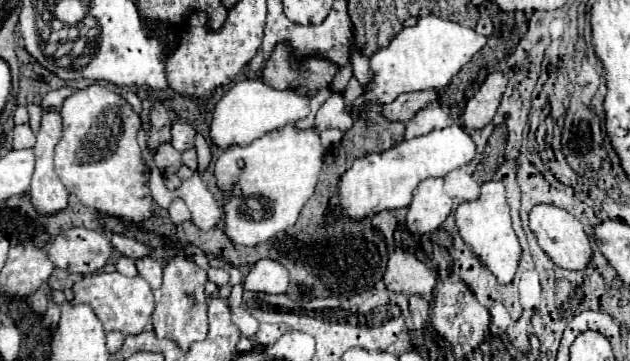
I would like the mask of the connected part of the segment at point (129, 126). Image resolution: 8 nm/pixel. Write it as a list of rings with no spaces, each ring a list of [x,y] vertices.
[[[93,84],[65,98],[59,108],[59,116],[63,120],[63,130],[61,140],[55,146],[55,172],[69,194],[75,194],[83,206],[109,216],[121,216],[127,220],[145,220],[153,216],[155,200],[149,192],[149,166],[145,164],[135,138],[139,130],[139,116],[133,112],[133,108],[113,90]]]

